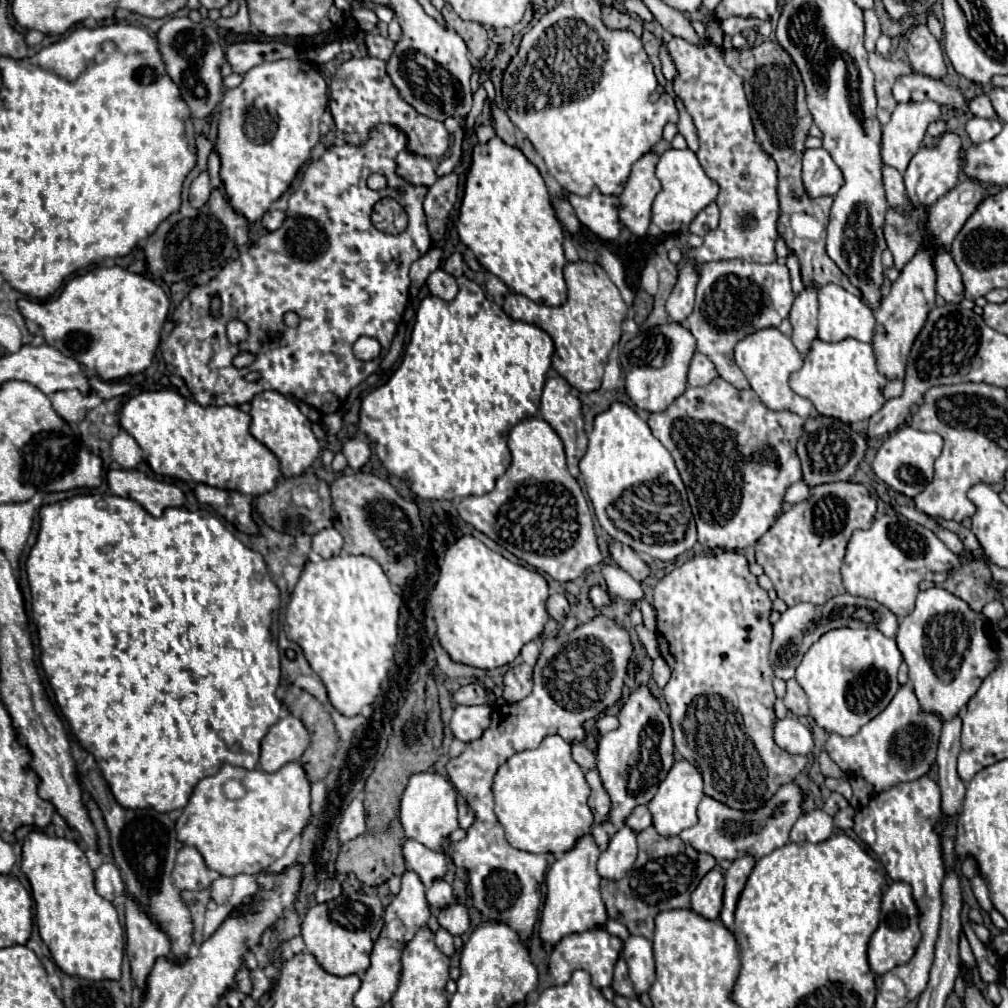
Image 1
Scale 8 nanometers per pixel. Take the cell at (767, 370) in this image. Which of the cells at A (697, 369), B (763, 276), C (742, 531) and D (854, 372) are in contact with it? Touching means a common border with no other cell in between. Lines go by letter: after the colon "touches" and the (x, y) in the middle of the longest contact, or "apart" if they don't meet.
A: apart
B: touches (734, 353)
C: touches (774, 409)
D: touches (795, 391)

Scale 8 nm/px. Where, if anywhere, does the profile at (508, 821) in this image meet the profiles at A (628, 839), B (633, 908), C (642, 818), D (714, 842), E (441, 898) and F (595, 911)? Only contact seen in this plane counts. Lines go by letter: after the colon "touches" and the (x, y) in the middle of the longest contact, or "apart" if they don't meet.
A: apart
B: apart
C: apart
D: apart
E: apart
F: touches (574, 843)

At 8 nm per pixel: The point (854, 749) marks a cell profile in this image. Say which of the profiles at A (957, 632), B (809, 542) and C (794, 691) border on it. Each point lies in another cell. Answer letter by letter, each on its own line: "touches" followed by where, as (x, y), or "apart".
A: touches (921, 704)
B: apart
C: apart

